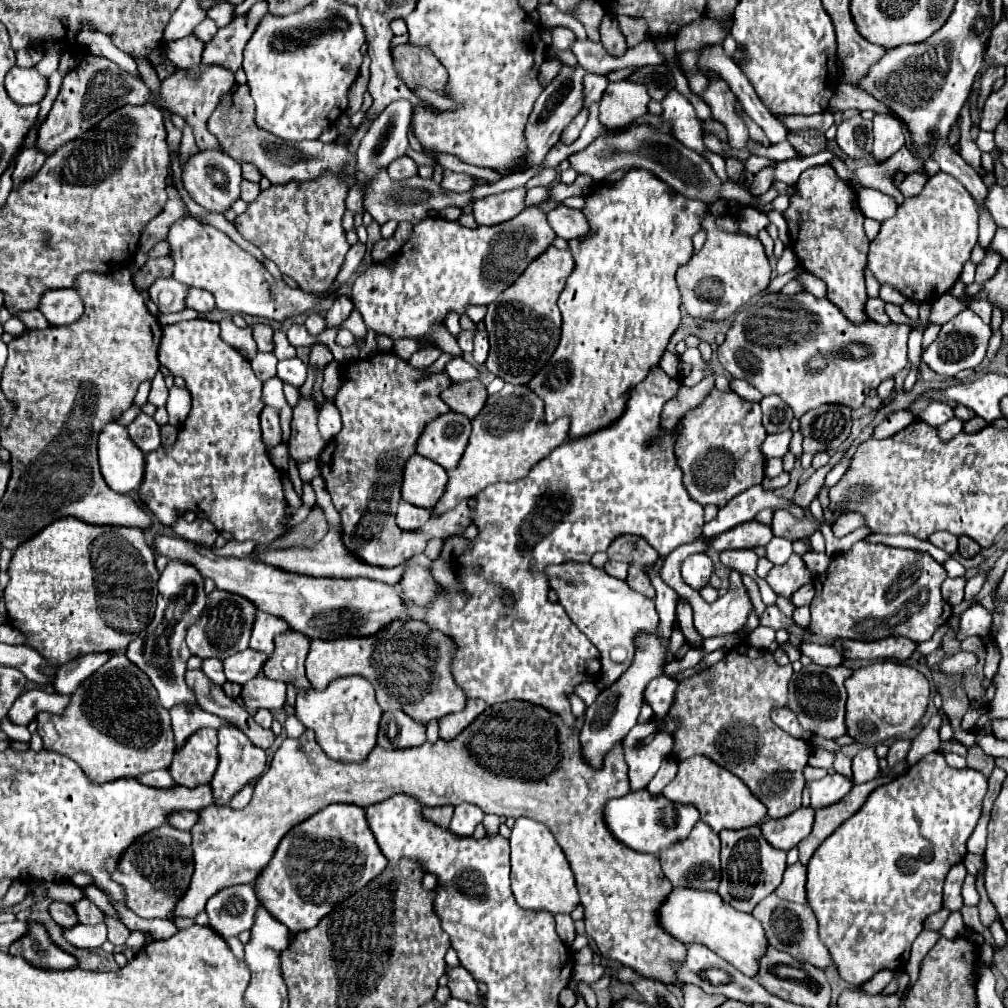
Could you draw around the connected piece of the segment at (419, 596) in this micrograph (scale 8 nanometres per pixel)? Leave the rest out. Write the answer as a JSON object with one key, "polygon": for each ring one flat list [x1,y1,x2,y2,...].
{"polygon":[[410,565,400,581,402,591,406,593,406,597,420,605,426,607,426,603,430,603,430,599,434,599,434,587,440,587,438,581,434,581,432,573,424,567,418,565]]}

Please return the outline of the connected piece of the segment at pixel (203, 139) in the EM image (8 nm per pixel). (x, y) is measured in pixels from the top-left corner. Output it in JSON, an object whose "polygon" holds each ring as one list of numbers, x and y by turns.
{"polygon":[[198,65,192,71,176,69,176,73,172,73,170,77,166,77,162,81,160,99,156,101,156,105,164,105,172,113,182,115,188,121,188,125,192,127,194,137,196,137,196,145,200,149,220,149,216,137,208,131,208,117,216,109,220,97,226,91,230,91,232,85,234,85,234,73,228,67,222,67,222,65,204,65,204,67]]}

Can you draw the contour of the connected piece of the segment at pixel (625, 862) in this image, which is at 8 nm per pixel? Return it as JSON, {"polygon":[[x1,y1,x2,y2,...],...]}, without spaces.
{"polygon":[[506,701,498,705,490,705,466,731,446,741,438,737,436,743,422,743,420,747,408,749,382,749,374,747,362,763,338,763,330,759,318,741,314,739,314,731,304,731,298,739,284,739,278,747,270,769,256,781,254,795,250,803,234,811,228,805,210,805,200,811,200,821,192,827,192,849,194,849,194,877,186,895,178,901,174,915,176,917,196,917,204,911,206,901,220,889,240,883,254,885,260,871,270,863,274,851,282,837,298,823,306,821,308,815,322,811,332,803,352,803,358,807,368,807,374,803,382,803,396,793,416,795,424,805,460,805,464,801,478,805,484,813,494,813,502,817,530,817,544,823,556,837,558,845,566,853,570,869,576,877,576,887,580,893,580,901,584,905,584,921,586,933,594,939,596,949,606,959,622,961,632,967,636,973,658,979,666,985,682,985,670,963,682,961,686,957,686,945,670,937,658,927,656,911,658,905,666,899,672,889,672,883,666,879,658,865,658,855,638,853,610,833,604,823,604,807,610,799,624,797,630,791,628,779,628,763,624,759,624,745,610,749,610,755,602,761,602,767,590,767,586,759,582,759,582,745,578,743,580,731,576,727,566,727,560,715,554,711,546,711,544,707,526,703,526,701]]}

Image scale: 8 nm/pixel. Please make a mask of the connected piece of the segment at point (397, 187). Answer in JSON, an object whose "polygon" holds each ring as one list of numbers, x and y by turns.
{"polygon":[[382,171,376,181,372,183,372,187,368,187,366,191,366,211,380,223,384,225,390,219,396,221,408,221,408,223,420,223,422,219,426,219,432,211,440,211,444,207,460,207,464,209,466,205,472,203,472,191,468,193,454,193,454,191,446,191,442,189,434,179,420,179,410,177,408,181,392,181,388,177,386,171]]}

